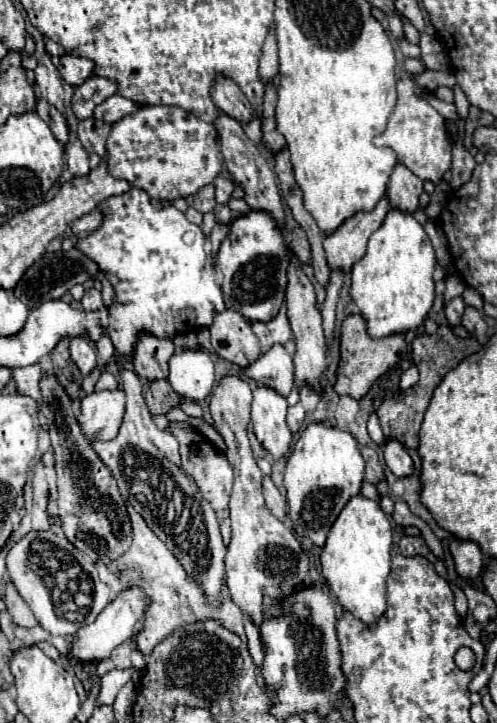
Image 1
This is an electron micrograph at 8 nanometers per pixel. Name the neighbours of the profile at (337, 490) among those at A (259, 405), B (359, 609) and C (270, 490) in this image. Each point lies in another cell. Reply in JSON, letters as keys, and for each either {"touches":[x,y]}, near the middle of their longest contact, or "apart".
{"A":{"touches":[290,446]},"B":{"touches":[336,518]},"C":{"touches":[287,510]}}

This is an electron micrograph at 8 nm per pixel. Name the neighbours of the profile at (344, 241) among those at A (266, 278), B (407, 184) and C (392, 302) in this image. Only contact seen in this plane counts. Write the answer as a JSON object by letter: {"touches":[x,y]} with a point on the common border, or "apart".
{"A":"apart","B":{"touches":[388,200]},"C":{"touches":[368,240]}}

